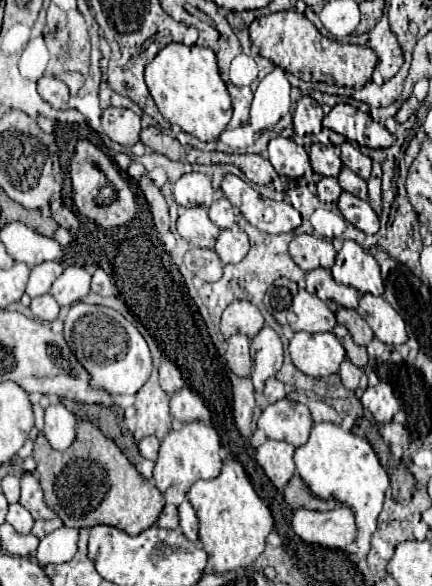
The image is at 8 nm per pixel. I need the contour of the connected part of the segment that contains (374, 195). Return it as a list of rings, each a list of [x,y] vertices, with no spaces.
[[[374,162],[372,176],[368,180],[368,202],[374,208],[376,214],[382,214],[382,198],[380,198],[380,182],[382,182],[382,170],[380,164]]]

